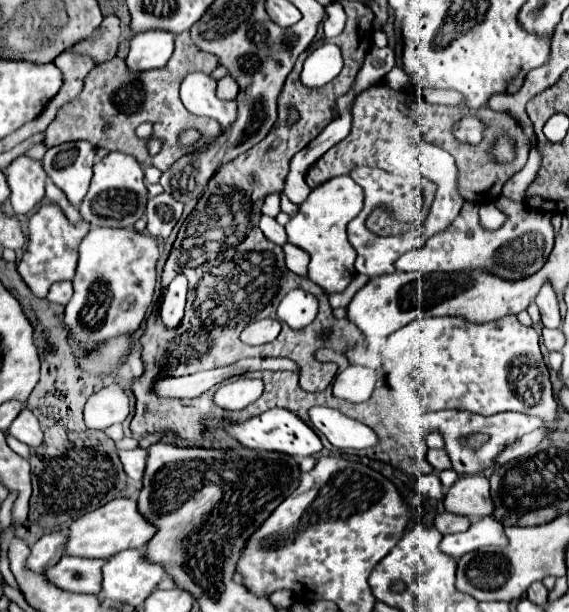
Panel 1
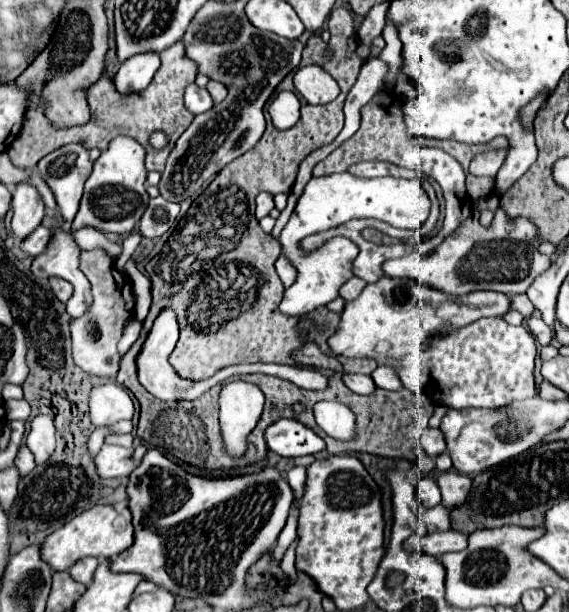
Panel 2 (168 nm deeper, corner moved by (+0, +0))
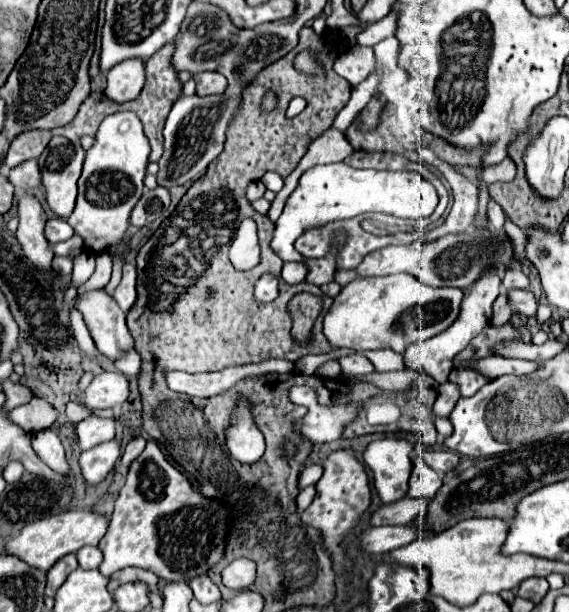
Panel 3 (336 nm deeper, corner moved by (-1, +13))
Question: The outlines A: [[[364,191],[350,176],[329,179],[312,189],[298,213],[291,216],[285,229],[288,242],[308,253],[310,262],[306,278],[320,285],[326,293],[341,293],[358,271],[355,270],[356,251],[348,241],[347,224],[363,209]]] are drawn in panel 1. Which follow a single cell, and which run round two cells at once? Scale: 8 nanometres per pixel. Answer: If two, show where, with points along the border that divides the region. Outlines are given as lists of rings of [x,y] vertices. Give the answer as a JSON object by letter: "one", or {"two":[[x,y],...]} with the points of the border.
{"A":"one"}

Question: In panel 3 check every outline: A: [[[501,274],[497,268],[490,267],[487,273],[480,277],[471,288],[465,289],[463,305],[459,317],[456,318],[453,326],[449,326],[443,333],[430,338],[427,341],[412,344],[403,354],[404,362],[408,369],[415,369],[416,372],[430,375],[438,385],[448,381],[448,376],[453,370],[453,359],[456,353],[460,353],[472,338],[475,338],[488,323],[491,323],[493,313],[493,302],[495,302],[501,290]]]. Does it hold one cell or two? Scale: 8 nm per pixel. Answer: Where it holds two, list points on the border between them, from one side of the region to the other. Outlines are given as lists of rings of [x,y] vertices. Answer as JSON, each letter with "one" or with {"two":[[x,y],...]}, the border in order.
{"A":"one"}

